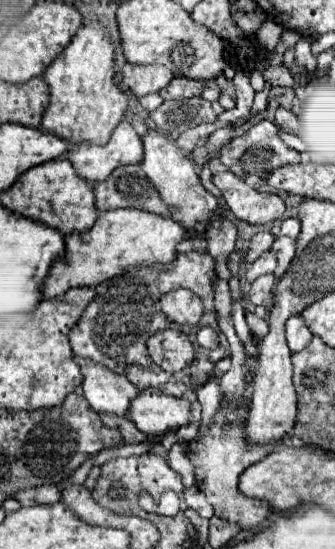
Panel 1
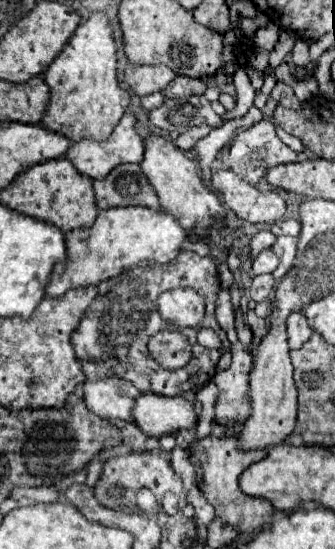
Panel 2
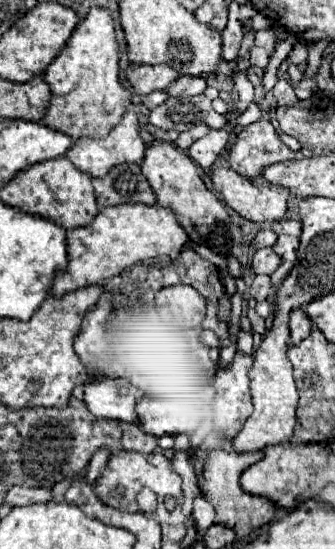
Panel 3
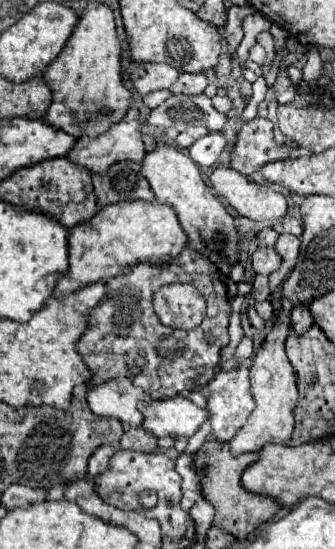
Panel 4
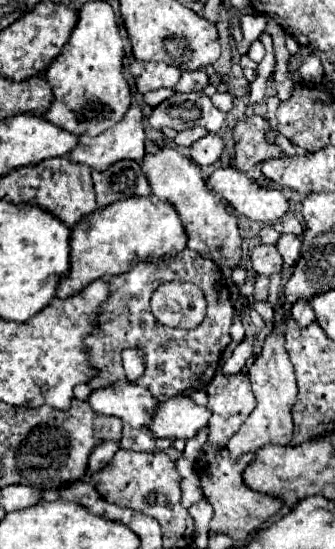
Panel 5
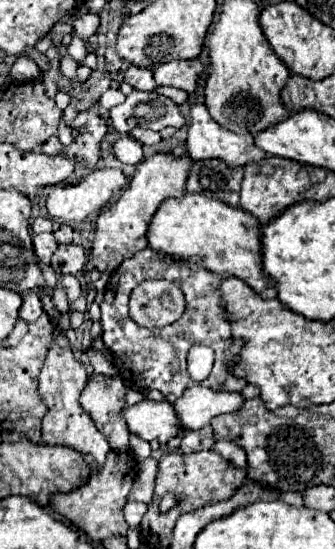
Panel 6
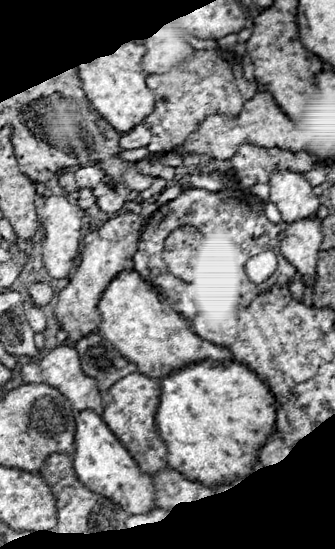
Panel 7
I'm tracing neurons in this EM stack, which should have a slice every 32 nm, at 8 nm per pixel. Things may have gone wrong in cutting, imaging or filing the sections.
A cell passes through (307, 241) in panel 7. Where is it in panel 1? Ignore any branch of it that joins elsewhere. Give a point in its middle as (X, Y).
(107, 392)

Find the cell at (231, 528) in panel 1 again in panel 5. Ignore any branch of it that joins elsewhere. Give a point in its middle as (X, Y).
(219, 543)

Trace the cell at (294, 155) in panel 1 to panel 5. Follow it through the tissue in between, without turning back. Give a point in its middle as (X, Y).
(252, 148)

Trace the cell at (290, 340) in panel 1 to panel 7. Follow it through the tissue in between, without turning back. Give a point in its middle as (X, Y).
(140, 136)

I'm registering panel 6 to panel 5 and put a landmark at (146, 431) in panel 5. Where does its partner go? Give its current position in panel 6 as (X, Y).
(188, 431)

